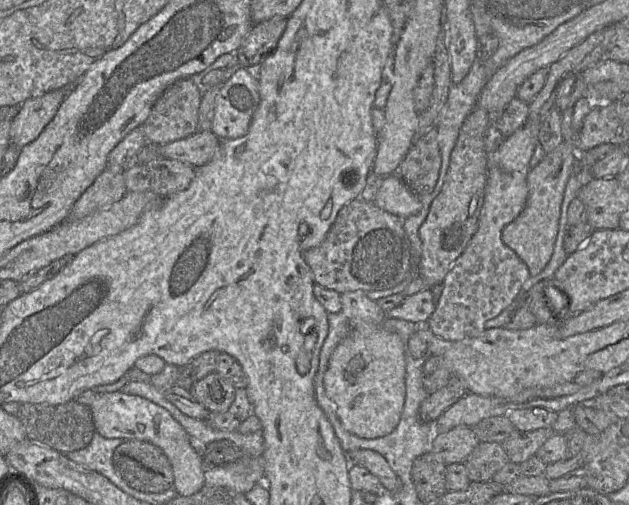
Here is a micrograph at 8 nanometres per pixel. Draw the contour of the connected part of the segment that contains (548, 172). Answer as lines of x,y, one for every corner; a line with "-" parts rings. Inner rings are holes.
562,141
551,153
545,154
527,176
528,197
520,215
502,231
502,241
527,265
530,276
537,276
546,267
553,254
561,204
567,181
575,168
578,147

